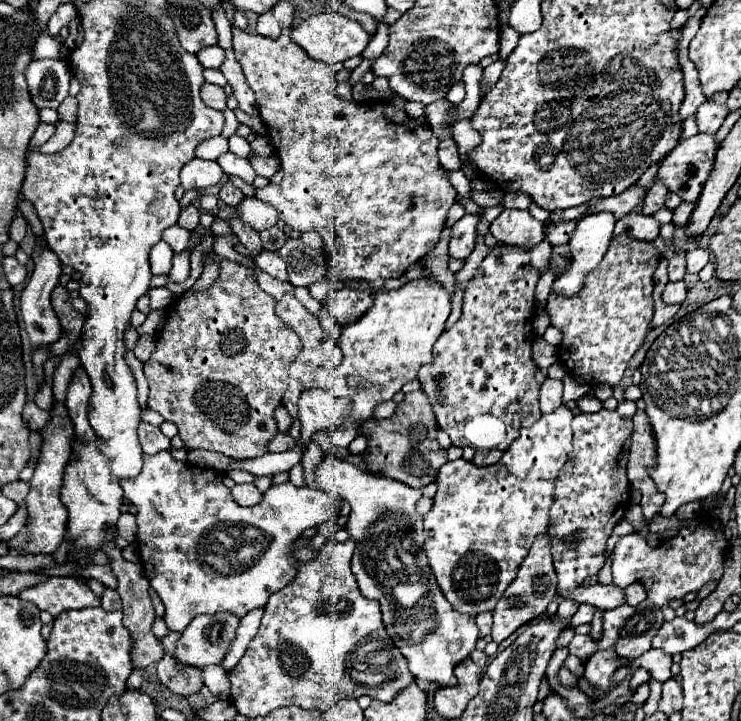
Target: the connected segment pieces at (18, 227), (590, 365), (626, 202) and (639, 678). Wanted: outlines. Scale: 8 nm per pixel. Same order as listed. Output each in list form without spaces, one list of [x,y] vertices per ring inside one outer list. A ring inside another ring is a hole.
[[[16,215],[16,219],[10,225],[10,239],[14,239],[14,241],[20,243],[24,239],[24,235],[26,235],[27,227],[26,219],[22,215]]]
[[[618,235],[600,265],[586,275],[578,295],[564,297],[554,289],[550,291],[546,313],[550,323],[562,331],[558,357],[570,375],[582,377],[590,387],[618,385],[628,361],[650,333],[654,315],[654,271],[660,257],[654,243]]]
[[[632,185],[628,191],[624,191],[622,195],[616,195],[616,197],[608,197],[608,199],[592,199],[590,205],[594,205],[596,209],[594,211],[608,211],[612,215],[616,215],[618,219],[628,215],[636,203],[640,201],[640,197],[644,195],[644,189]]]
[[[639,667],[630,681],[630,689],[632,690],[632,695],[637,692],[637,688],[651,677],[650,673],[646,671],[643,667]]]

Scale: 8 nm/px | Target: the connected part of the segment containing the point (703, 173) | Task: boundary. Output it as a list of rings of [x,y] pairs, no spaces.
[[[698,133],[690,139],[682,139],[678,143],[678,147],[660,163],[658,167],[658,179],[664,179],[666,187],[680,195],[682,201],[688,201],[688,203],[696,203],[700,193],[702,193],[702,187],[704,183],[708,181],[712,169],[714,169],[714,159],[716,159],[716,151],[718,151],[718,143],[714,139],[714,135],[704,135],[704,133]]]

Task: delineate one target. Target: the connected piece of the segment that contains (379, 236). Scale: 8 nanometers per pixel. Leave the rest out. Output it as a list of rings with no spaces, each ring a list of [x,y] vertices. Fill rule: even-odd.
[[[292,27],[284,29],[278,39],[272,39],[234,29],[236,61],[244,71],[248,87],[256,95],[260,117],[268,127],[270,143],[284,171],[280,185],[266,185],[256,191],[256,197],[272,205],[278,217],[294,231],[320,233],[330,265],[338,267],[342,281],[364,281],[380,291],[386,279],[402,277],[412,263],[434,249],[446,213],[456,201],[458,193],[438,161],[440,139],[426,121],[410,119],[392,103],[358,105],[338,99],[334,69],[310,59],[304,49],[290,39],[290,31]]]

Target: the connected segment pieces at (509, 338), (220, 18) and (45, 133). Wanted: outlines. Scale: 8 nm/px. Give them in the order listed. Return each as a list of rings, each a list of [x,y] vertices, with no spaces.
[[[519,246],[492,249],[466,285],[460,319],[438,337],[432,349],[432,363],[420,367],[418,381],[434,407],[440,429],[448,433],[452,445],[506,451],[522,427],[530,427],[540,419],[540,385],[534,379],[536,363],[532,361],[532,343],[536,339],[532,327],[534,287],[538,279],[540,273],[530,265],[528,250]]]
[[[218,5],[212,9],[212,19],[216,23],[216,31],[218,31],[218,45],[228,51],[232,47],[232,25],[224,15],[224,9]]]
[[[40,123],[38,125],[38,129],[36,129],[36,133],[34,133],[34,137],[32,137],[32,141],[30,141],[30,149],[36,149],[36,147],[40,147],[42,143],[46,143],[52,135],[54,135],[54,125],[46,125],[46,123]]]

